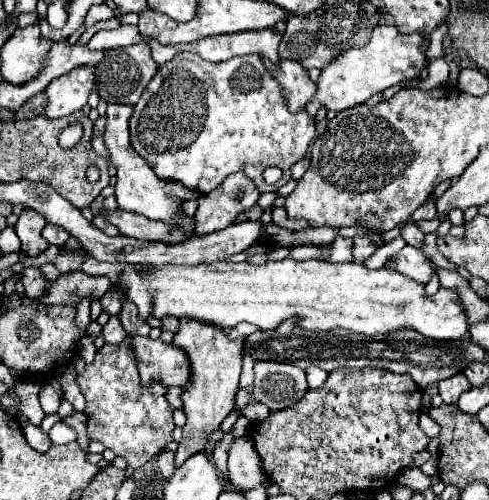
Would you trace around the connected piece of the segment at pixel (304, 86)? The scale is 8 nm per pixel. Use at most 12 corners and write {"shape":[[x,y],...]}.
{"shape":[[289,59],[265,67],[281,83],[287,105],[299,111],[315,93],[307,71]]}

